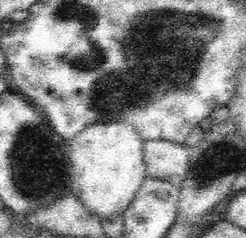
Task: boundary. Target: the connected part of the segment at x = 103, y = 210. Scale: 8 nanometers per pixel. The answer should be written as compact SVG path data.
M109 121L109 124L89 125L69 142L71 193L83 207L99 218L120 217L133 204L143 181L147 179L144 164L144 142L128 123Z

